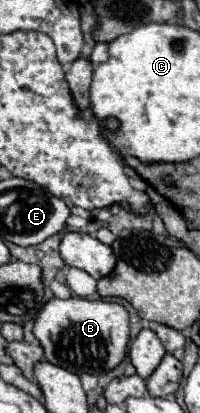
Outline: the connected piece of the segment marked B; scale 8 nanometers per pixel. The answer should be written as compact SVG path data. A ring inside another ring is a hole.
M82 297L50 299L34 323L34 335L40 341L46 361L64 367L76 375L100 375L114 369L124 357L130 341L128 311L116 301L88 301Z

